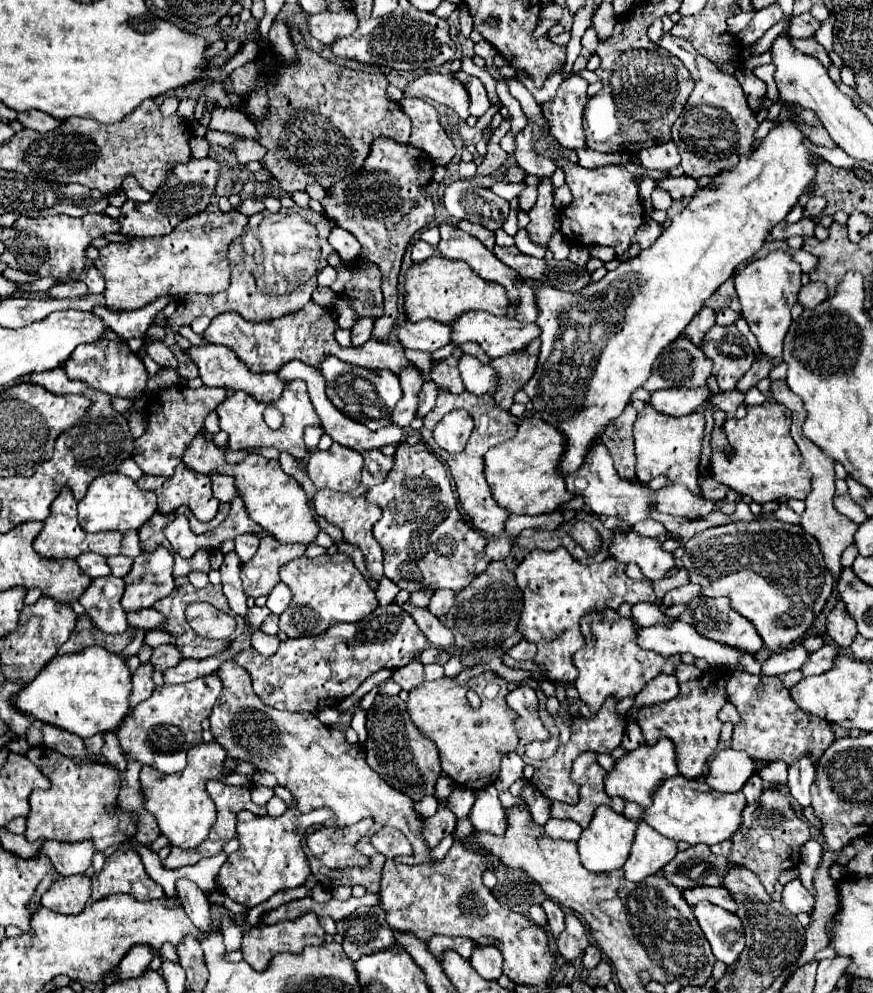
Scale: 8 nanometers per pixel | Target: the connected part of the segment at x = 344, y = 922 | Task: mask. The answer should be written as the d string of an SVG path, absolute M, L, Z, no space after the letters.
M358 907L348 919L340 919L338 935L344 939L342 947L350 961L358 961L362 955L390 949L396 939L394 931L386 923L384 911L374 907Z

